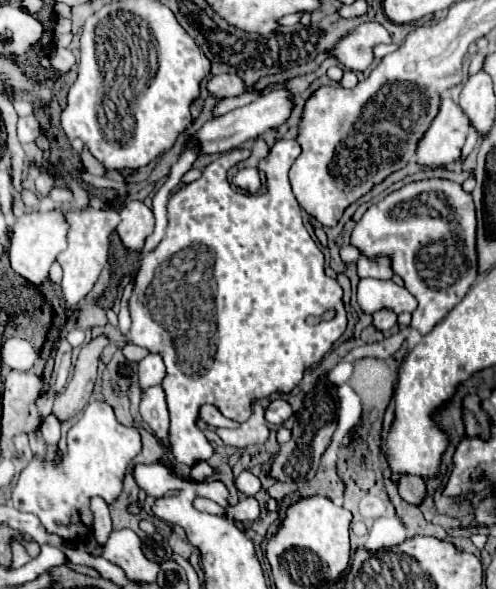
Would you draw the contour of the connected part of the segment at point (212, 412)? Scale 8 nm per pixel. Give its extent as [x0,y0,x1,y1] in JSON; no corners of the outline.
[199,404,239,428]

